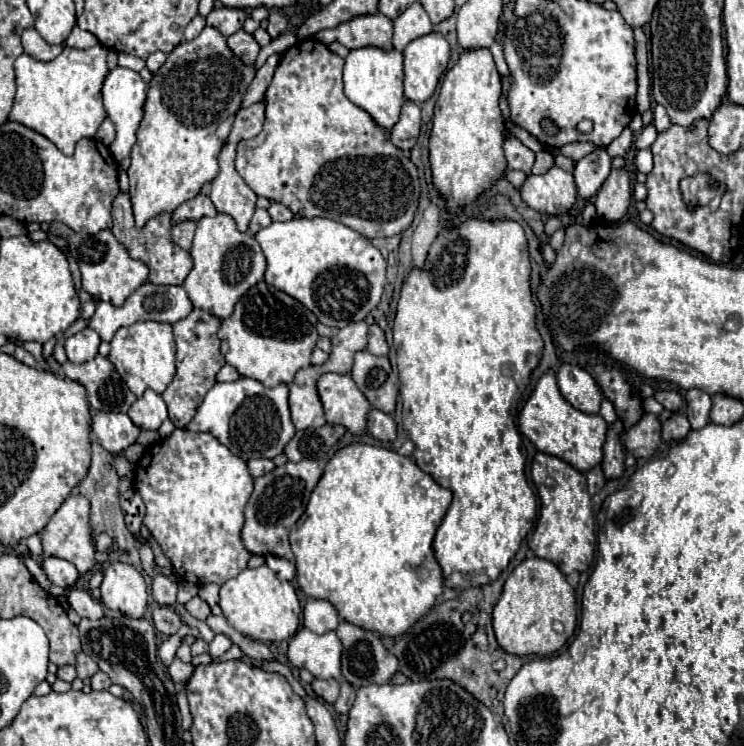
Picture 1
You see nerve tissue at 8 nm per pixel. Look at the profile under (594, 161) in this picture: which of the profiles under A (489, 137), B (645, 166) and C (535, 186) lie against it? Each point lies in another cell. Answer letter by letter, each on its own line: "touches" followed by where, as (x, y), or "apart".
A: apart
B: apart
C: touches (574, 183)

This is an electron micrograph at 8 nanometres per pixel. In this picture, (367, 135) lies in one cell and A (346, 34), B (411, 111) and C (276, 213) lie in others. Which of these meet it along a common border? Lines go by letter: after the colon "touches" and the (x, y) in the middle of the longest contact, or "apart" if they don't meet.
A: touches (321, 42)
B: touches (396, 145)
C: touches (284, 205)

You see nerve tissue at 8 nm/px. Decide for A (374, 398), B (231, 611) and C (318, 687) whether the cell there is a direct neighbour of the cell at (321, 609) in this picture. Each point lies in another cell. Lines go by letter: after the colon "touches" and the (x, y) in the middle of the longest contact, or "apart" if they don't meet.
A: apart
B: touches (300, 617)
C: apart

